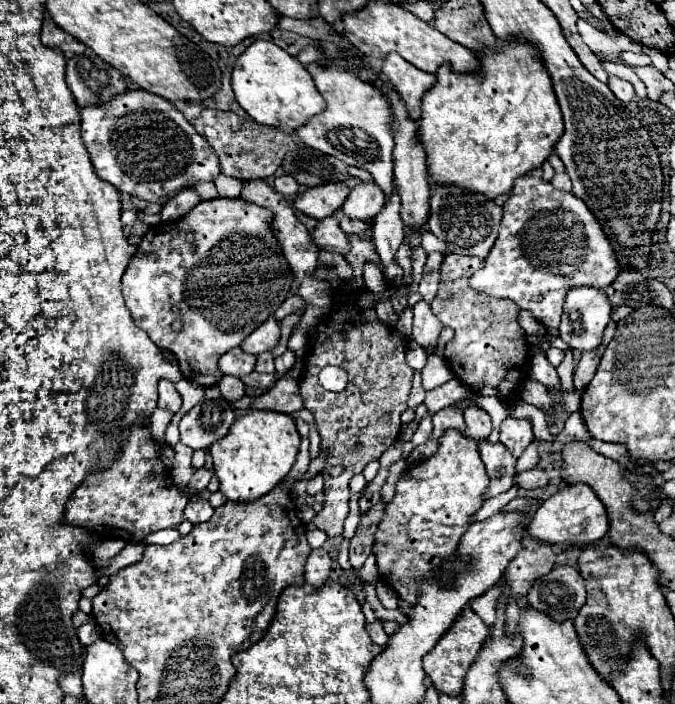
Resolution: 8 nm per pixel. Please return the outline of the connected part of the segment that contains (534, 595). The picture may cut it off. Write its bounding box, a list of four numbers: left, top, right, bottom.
[528,566,586,622]

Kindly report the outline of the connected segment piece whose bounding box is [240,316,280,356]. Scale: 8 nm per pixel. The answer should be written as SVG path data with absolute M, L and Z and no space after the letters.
M270 316L266 322L262 322L262 326L258 326L258 330L254 330L244 342L242 342L242 350L248 352L248 354L262 354L262 352L268 352L272 350L276 344L278 344L278 338L280 338L280 326L278 322L274 320L274 316Z

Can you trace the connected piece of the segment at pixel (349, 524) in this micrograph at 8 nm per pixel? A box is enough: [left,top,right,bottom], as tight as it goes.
[344,494,360,538]

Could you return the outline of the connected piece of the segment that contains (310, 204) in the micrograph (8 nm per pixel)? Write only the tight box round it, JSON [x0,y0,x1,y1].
[294,182,350,220]

